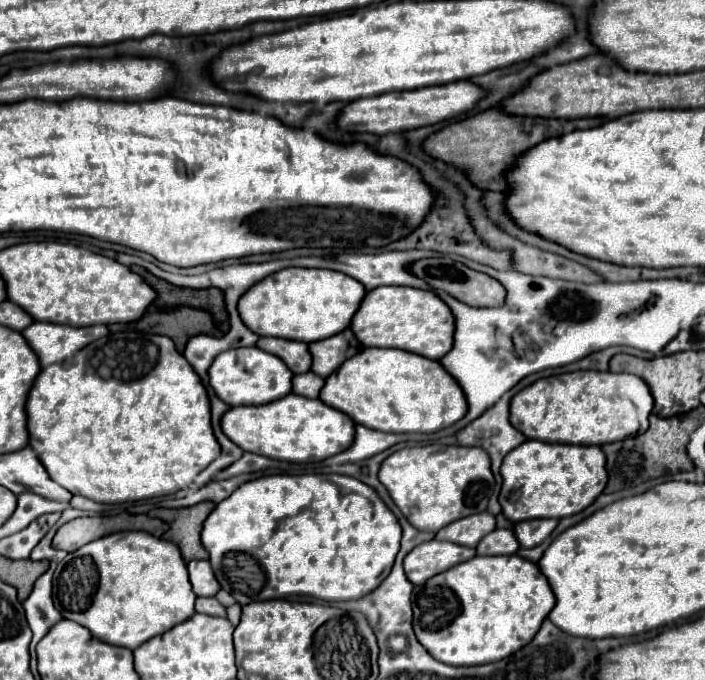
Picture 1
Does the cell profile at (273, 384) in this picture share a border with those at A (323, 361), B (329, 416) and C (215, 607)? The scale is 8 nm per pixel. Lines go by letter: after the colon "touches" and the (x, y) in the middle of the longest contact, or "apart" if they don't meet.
A: apart
B: touches (262, 403)
C: apart

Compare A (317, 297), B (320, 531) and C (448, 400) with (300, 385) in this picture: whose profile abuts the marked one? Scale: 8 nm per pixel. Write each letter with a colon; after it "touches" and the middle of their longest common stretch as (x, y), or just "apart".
A: apart
B: apart
C: touches (321, 388)

